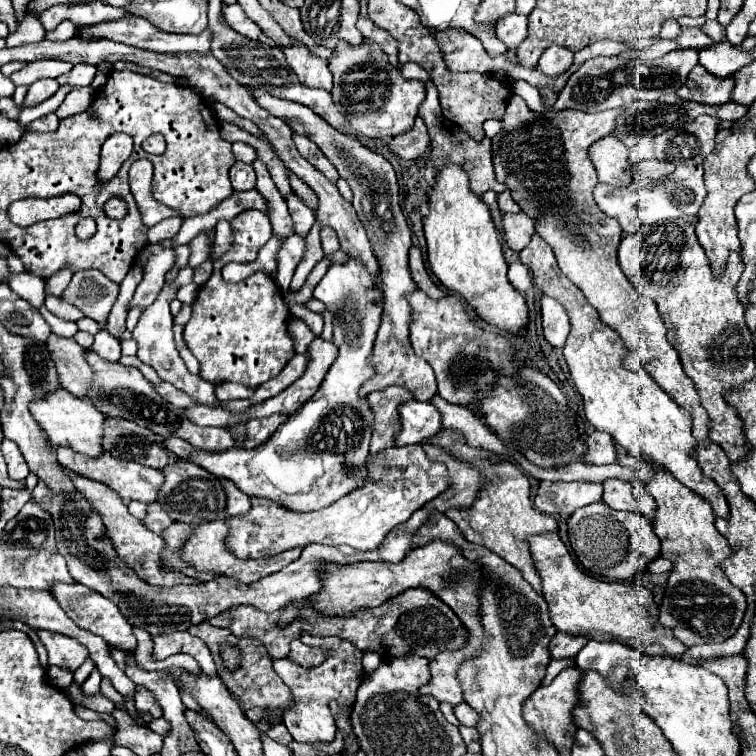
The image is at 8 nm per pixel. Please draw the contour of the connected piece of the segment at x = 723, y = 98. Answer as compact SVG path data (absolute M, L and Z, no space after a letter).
M696 65L688 75L686 85L680 87L676 95L704 105L724 105L730 101L732 87L734 87L734 79L716 79L716 75Z

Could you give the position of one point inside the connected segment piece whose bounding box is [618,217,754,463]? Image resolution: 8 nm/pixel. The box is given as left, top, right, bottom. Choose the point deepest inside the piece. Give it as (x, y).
(705, 322)

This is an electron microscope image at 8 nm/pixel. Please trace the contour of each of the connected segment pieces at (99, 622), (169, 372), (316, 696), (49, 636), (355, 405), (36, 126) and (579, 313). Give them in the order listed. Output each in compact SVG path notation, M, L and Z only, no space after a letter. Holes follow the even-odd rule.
M56 583L52 587L52 595L58 599L58 603L64 607L64 611L72 617L72 621L82 627L82 629L88 629L96 635L100 635L110 647L114 649L120 649L124 653L134 653L136 651L136 637L132 633L132 625L124 619L124 615L120 615L118 607L104 599L100 593L80 585L80 583L72 583L72 585L66 585L66 583Z
M192 267L180 269L176 281L174 281L172 285L164 285L164 289L160 291L158 299L154 301L154 305L150 305L150 307L146 307L146 309L142 311L142 315L140 315L140 319L138 319L138 325L136 325L136 329L134 329L134 339L136 339L136 343L138 343L138 359L140 359L142 363L148 363L150 367L154 367L156 373L158 373L164 381L168 381L168 383L172 383L174 387L182 389L184 393L188 393L190 397L194 397L198 403L202 403L202 405L224 405L224 403L218 403L218 399L216 399L216 395L214 395L214 385L212 385L212 383L208 383L208 381L202 379L200 375L192 375L192 373L186 369L186 365L184 365L184 361L180 359L180 355L178 355L178 351L176 351L176 345L174 345L170 301L176 297L178 287L190 283L192 277L194 277L194 269L192 269Z
M308 633L301 634L300 640L312 647L322 647L330 653L330 657L314 669L304 669L292 661L276 661L274 671L282 677L282 681L290 687L292 693L292 707L284 713L284 725L288 727L294 741L300 743L330 743L336 737L334 715L330 711L330 701L340 701L342 705L352 705L356 697L358 685L364 681L362 671L362 657L364 651L358 649L352 641L340 639L337 636L317 637Z
M38 630L38 636L48 651L48 663L76 671L86 659L88 651L84 645L80 645L76 639L70 639L66 635L56 635L46 630ZM54 647L54 649L52 649Z
M350 259L346 265L332 265L328 269L328 273L316 285L314 297L320 299L326 307L330 307L336 313L332 341L340 349L338 359L332 363L316 395L304 407L300 407L300 411L290 415L288 421L280 425L280 429L256 449L226 449L220 453L192 449L188 457L188 461L204 467L212 475L234 481L236 487L240 487L240 491L248 495L268 497L288 509L292 507L292 511L316 511L316 509L328 507L336 499L362 487L368 473L364 461L368 457L368 445L370 445L372 423L374 423L370 403L358 391L368 379L372 379L372 375L376 375L376 369L372 367L372 363L368 363L368 359L372 355L372 345L374 345L376 331L382 317L382 301L380 301L382 295L380 291L374 289L374 279L364 269L364 265L360 265L356 259Z
M48 113L36 121L32 121L30 125L26 125L26 131L36 131L36 133L44 133L44 131L54 131L58 127L60 119L54 113Z
M532 235L530 245L520 251L520 261L530 267L532 279L540 291L548 297L556 297L568 311L572 331L564 345L564 359L578 393L584 399L586 419L596 429L608 431L630 455L658 463L680 483L702 495L712 505L716 517L728 517L730 507L724 493L702 473L702 467L694 459L698 441L690 431L692 415L684 411L684 407L680 407L672 397L668 397L668 393L664 393L644 369L632 371L622 365L626 349L620 335L600 321L598 311L586 301L582 291L562 275L552 247L540 235Z

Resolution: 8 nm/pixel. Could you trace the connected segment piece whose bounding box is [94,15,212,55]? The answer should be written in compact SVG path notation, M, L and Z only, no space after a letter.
M128 15L118 21L106 21L98 23L94 27L96 37L104 37L110 41L134 45L140 49L148 49L154 53L210 53L212 43L212 29L206 27L200 35L176 35L166 33L148 23L146 19L140 19L136 15Z

